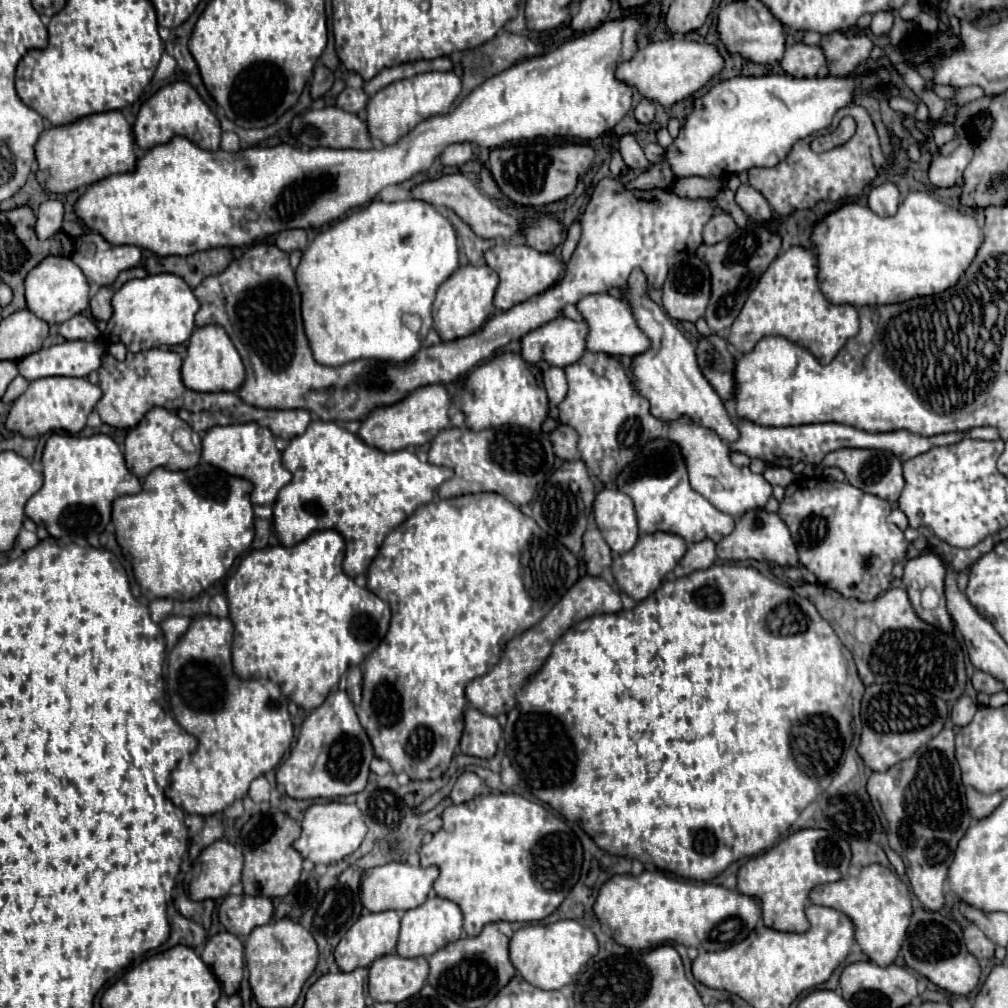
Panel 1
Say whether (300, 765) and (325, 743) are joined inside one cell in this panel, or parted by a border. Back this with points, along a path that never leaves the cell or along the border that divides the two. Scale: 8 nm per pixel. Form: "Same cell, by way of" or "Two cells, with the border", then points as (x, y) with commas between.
Same cell, by way of (320, 750)

